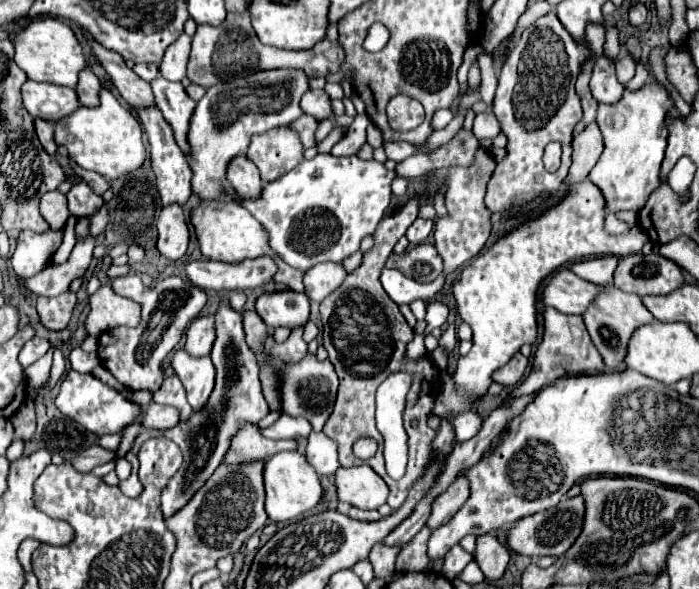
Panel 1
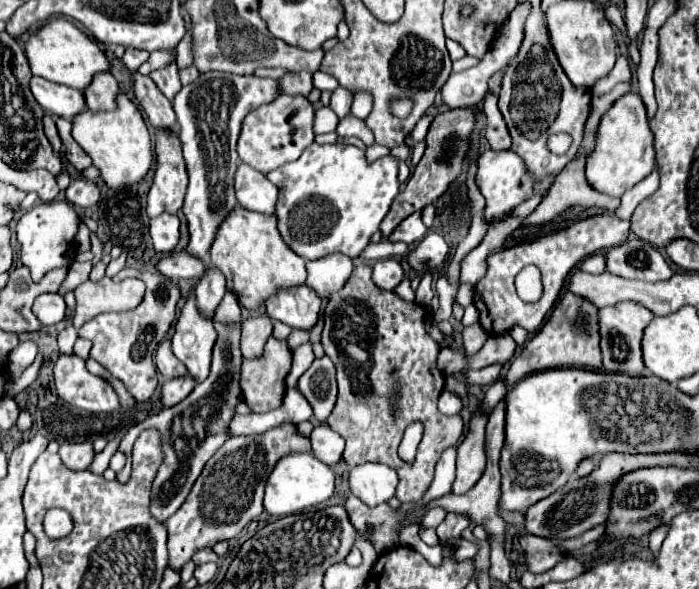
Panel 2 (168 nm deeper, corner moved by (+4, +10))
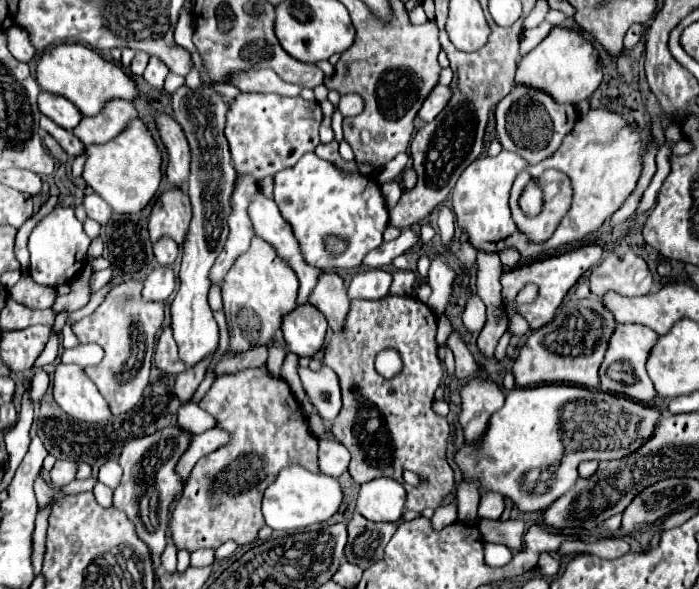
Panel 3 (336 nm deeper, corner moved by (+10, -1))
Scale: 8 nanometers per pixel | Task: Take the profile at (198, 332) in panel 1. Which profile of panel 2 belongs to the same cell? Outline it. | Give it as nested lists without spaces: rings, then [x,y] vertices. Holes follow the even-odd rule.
[[[211,265],[195,289],[195,303],[205,319],[211,321],[215,317],[215,309],[219,307],[225,291],[225,275],[215,265]]]

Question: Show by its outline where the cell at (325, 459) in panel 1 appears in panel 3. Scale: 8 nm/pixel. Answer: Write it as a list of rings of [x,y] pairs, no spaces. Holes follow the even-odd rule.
[[[335,438],[319,442],[319,468],[323,474],[339,478],[349,468],[349,450]]]

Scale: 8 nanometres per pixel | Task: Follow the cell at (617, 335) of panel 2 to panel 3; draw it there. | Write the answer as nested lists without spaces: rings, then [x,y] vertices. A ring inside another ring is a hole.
[[[619,324],[617,326],[617,332],[613,334],[613,340],[609,340],[609,352],[601,364],[601,372],[599,372],[599,378],[601,378],[601,390],[603,392],[613,392],[613,394],[623,394],[643,406],[649,406],[657,392],[653,388],[653,382],[647,374],[647,360],[649,360],[649,354],[657,342],[657,334],[651,330],[651,328],[645,328],[645,326],[639,326],[639,324]]]

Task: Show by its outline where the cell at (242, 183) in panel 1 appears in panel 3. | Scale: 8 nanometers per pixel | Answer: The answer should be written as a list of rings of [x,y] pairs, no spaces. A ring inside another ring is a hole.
[[[259,194],[259,196],[253,200],[253,204],[249,206],[249,214],[251,214],[251,220],[253,220],[253,226],[255,226],[257,236],[261,236],[263,240],[267,240],[267,242],[277,250],[277,254],[279,254],[279,256],[293,268],[293,272],[297,274],[297,278],[299,278],[297,304],[307,304],[307,302],[309,302],[309,296],[311,296],[311,292],[313,292],[313,288],[315,288],[315,284],[317,284],[317,280],[319,280],[319,276],[323,274],[323,270],[321,270],[321,268],[315,268],[315,266],[311,266],[311,264],[305,262],[305,258],[301,256],[299,240],[295,238],[291,224],[281,216],[281,212],[279,212],[279,208],[277,208],[277,204],[275,204],[273,200],[269,200],[269,198],[265,198],[263,194]]]

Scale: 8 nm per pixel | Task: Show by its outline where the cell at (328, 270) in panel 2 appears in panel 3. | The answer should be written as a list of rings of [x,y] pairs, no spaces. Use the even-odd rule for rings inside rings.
[[[325,272],[325,276],[321,276],[321,280],[311,296],[311,304],[325,314],[329,328],[333,332],[343,330],[345,316],[349,312],[349,302],[351,300],[347,298],[347,290],[343,286],[343,280],[335,272]]]

